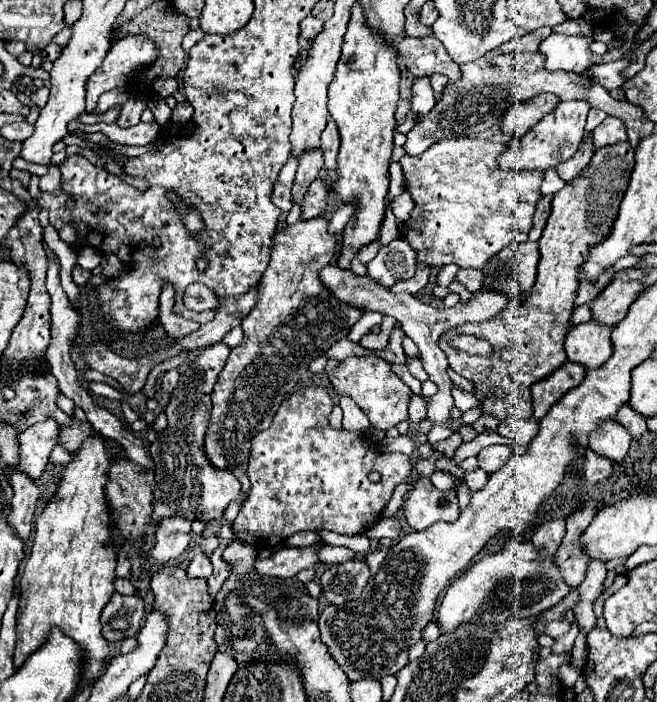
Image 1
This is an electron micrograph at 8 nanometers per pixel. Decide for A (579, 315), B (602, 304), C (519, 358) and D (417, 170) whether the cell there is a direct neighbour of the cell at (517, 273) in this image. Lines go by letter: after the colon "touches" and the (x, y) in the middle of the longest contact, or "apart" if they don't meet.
A: apart
B: apart
C: touches (536, 268)
D: touches (501, 249)

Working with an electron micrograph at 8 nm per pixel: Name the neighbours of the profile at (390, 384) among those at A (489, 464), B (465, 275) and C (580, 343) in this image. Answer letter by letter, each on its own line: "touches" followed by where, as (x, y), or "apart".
A: apart
B: apart
C: apart

